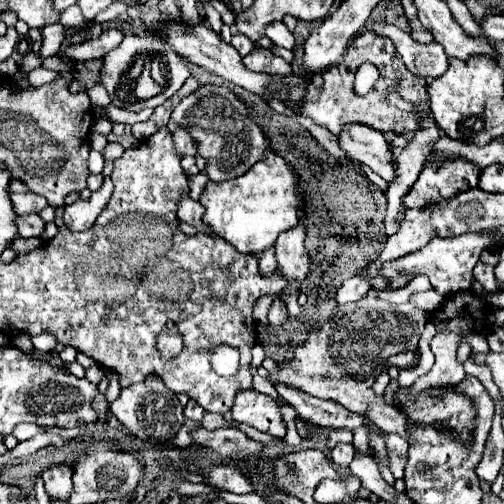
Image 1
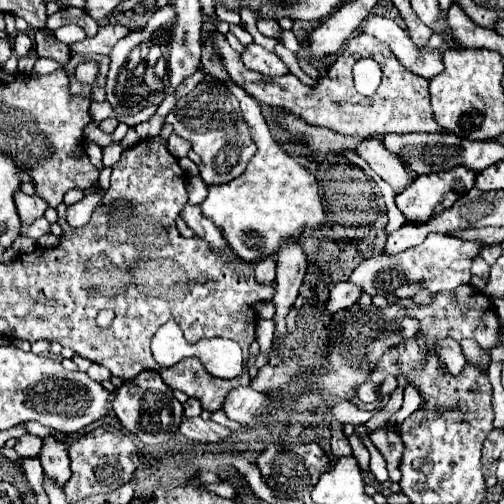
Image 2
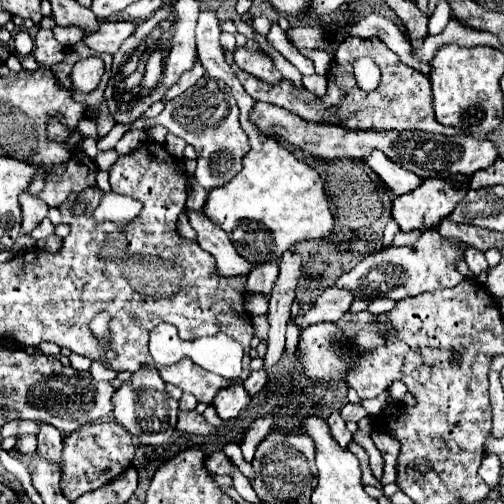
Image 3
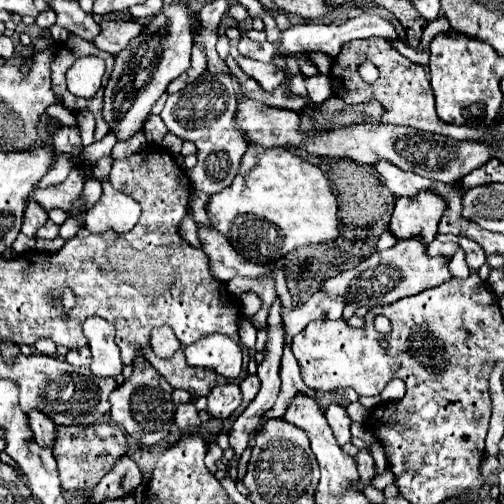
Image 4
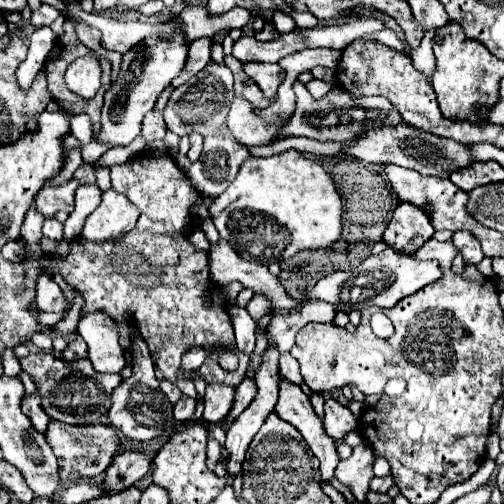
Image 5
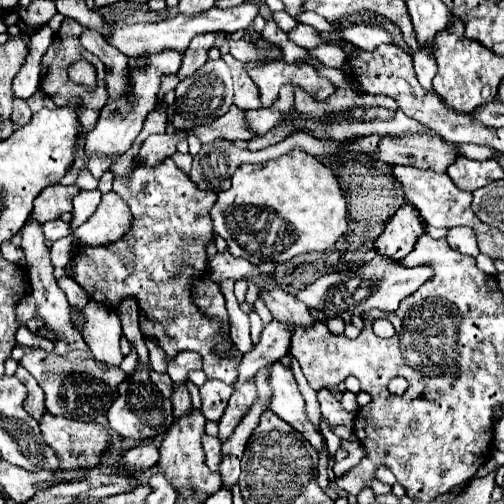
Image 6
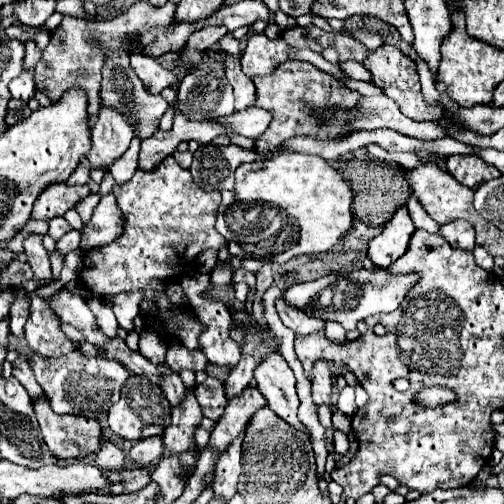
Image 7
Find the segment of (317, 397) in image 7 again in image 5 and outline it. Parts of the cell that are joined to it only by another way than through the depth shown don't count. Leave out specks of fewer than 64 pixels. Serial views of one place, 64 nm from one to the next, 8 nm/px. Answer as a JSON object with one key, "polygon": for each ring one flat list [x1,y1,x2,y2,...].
{"polygon":[[328,398,324,402,324,426,326,432,336,440,342,442,344,436,358,426,358,420,350,414,346,406,342,406,338,400]]}

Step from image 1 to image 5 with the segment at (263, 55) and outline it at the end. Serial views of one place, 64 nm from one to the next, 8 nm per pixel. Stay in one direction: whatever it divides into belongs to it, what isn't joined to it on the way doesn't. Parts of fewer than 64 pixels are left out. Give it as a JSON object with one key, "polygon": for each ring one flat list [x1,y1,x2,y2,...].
{"polygon":[[246,62,242,64,244,72,260,86,266,98,276,96,278,86,284,80,284,70,278,64,260,64,260,62]]}

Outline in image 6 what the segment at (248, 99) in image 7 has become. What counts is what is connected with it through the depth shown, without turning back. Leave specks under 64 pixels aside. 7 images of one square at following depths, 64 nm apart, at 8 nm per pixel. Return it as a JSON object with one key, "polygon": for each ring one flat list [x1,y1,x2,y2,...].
{"polygon":[[230,54,222,56,224,62,230,66,232,70,232,78,234,78,234,104,250,110,250,108,260,108,260,94,256,84,252,84,252,78,246,74,244,64,240,64,236,58,232,58]]}

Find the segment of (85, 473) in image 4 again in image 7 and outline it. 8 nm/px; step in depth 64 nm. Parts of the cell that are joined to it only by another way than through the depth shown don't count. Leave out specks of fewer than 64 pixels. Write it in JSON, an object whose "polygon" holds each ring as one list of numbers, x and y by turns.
{"polygon":[[46,396,40,398,40,404,34,404,34,412,44,442,56,458,78,460,94,454,100,448,102,428,98,420,86,420,82,416,60,416,52,412]]}

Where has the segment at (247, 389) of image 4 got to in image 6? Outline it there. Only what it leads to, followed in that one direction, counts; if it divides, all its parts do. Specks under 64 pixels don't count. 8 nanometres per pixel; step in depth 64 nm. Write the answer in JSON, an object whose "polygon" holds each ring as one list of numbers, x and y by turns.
{"polygon":[[248,380,248,382,242,384,238,390,234,390,226,412,224,412,224,416,220,418,220,422,218,422,218,426,220,426,218,438,220,438,220,440,228,438,228,436,234,432,240,416,244,416,244,412,248,412,248,408,252,408,254,400,256,400,256,386,252,384,252,380]]}

